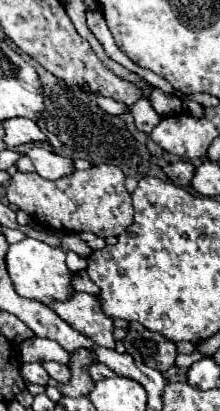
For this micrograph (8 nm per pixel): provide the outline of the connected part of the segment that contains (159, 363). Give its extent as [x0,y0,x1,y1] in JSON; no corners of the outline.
[124,330,178,372]

